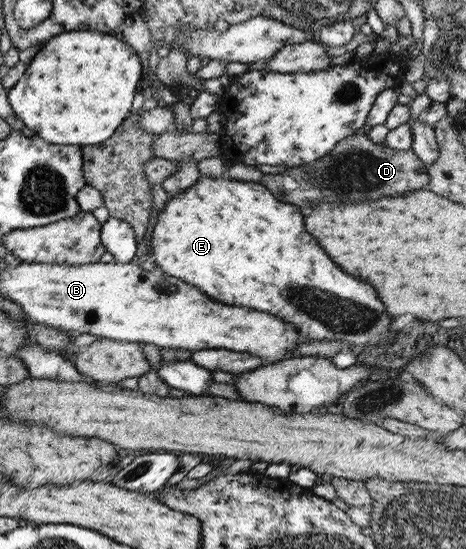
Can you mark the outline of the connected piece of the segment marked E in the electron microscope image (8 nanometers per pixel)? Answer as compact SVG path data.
M200 174L189 189L168 198L156 219L150 239L155 267L165 275L200 289L213 301L271 313L295 325L305 339L347 341L349 347L361 349L391 343L387 325L393 319L383 313L383 305L379 305L373 289L337 269L303 229L303 217L297 206L277 201L259 182Z

